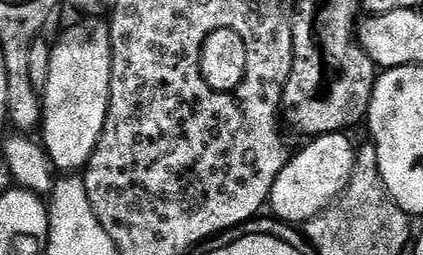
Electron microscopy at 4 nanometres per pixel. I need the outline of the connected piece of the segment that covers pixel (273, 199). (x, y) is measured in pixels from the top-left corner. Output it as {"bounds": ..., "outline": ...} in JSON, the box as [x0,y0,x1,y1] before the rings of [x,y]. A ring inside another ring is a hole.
{"bounds":[268,132,357,225],"outline":[[[331,132],[328,136],[310,139],[309,145],[302,152],[294,151],[275,186],[269,195],[268,207],[281,220],[289,224],[304,225],[305,221],[325,211],[349,186],[353,169],[357,166],[355,144],[348,140],[348,135]]]}

